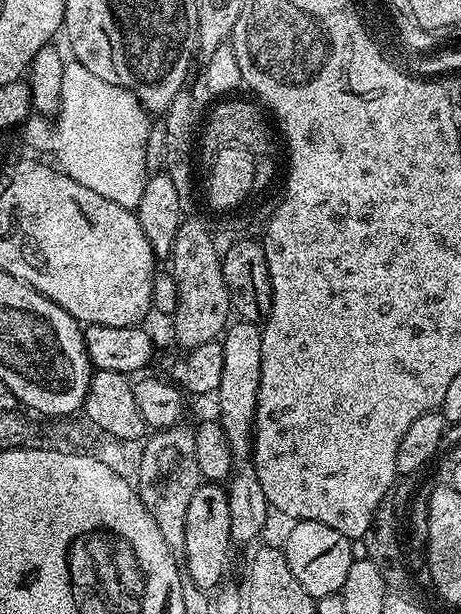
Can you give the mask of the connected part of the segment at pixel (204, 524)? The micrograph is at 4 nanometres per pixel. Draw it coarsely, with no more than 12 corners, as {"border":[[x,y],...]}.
{"border":[[201,483],[186,510],[187,579],[219,589],[232,547],[227,491]]}

